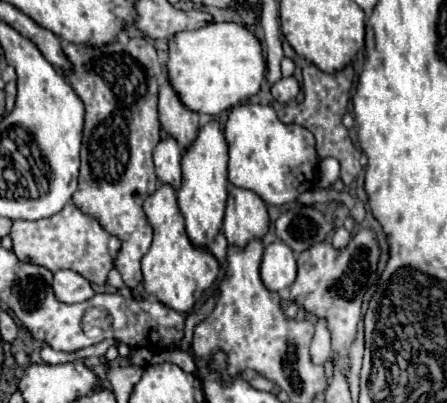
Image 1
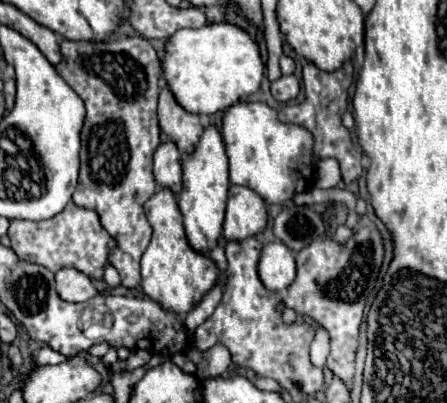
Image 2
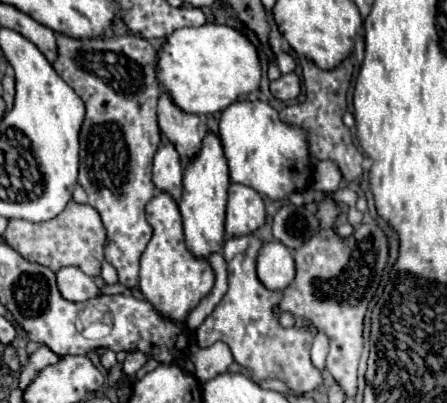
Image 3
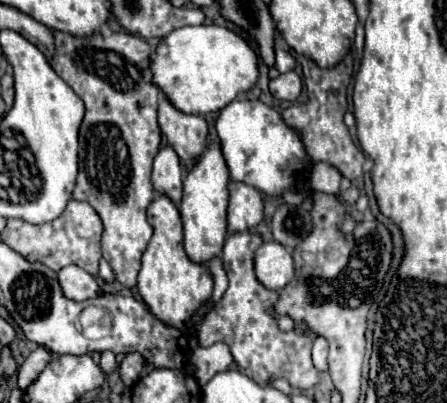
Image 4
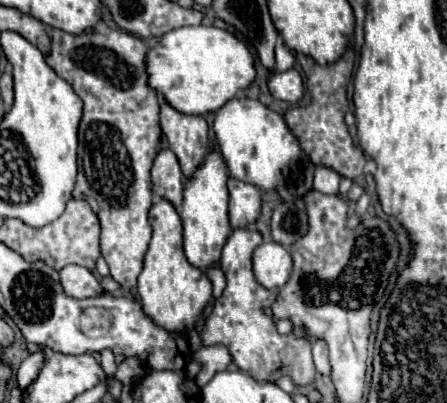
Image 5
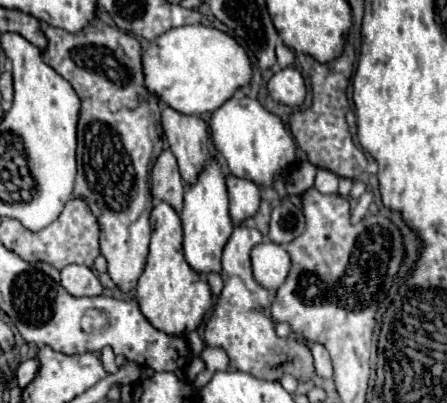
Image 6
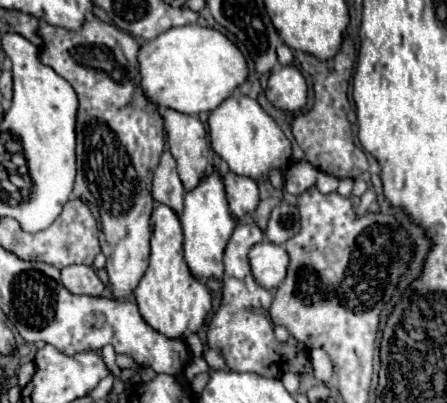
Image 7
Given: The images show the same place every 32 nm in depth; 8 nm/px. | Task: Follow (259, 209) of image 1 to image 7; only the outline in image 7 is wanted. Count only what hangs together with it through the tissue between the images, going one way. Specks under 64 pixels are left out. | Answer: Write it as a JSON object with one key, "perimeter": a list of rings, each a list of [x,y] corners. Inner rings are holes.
{"perimeter":[[[226,172],[224,184],[226,184],[230,212],[236,220],[240,220],[246,214],[252,214],[256,210],[260,198],[258,198],[258,184],[252,178],[236,176],[234,172]]]}

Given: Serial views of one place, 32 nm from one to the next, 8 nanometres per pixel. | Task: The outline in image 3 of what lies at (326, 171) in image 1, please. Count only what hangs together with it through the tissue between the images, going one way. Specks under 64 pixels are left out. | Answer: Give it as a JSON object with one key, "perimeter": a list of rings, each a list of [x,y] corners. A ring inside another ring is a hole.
{"perimeter":[[[332,160],[314,162],[314,188],[322,192],[334,192],[339,189],[342,174]]]}

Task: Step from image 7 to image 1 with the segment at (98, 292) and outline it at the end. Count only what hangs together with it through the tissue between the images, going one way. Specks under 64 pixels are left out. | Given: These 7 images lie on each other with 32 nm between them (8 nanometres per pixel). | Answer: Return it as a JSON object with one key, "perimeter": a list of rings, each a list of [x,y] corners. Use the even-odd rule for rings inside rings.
{"perimeter":[[[58,270],[54,274],[52,288],[54,288],[56,300],[64,302],[64,304],[84,302],[84,300],[94,296],[92,284],[86,278],[82,278],[80,274],[72,272],[72,270]]]}

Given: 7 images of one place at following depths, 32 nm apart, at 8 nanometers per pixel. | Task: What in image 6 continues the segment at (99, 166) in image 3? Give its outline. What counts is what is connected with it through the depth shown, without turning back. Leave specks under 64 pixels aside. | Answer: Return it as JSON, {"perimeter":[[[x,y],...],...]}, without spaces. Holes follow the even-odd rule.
{"perimeter":[[[42,24],[48,38],[48,48],[44,62],[52,66],[64,80],[70,82],[74,92],[82,100],[80,120],[78,120],[78,176],[74,186],[74,196],[88,202],[90,210],[100,224],[100,250],[108,262],[108,274],[116,286],[124,292],[136,288],[138,276],[144,270],[144,260],[150,242],[150,170],[156,156],[162,152],[162,126],[160,126],[160,104],[158,98],[144,86],[144,66],[142,66],[142,44],[136,36],[124,30],[106,26],[98,30],[98,24],[90,24],[78,34],[70,34],[62,28]]]}

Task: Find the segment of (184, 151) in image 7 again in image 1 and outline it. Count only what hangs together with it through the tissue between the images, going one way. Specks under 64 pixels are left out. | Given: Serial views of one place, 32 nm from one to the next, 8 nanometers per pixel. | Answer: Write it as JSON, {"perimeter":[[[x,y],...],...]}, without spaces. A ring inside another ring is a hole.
{"perimeter":[[[164,80],[160,84],[158,112],[160,112],[160,124],[166,130],[166,134],[174,136],[182,148],[186,148],[196,138],[200,128],[198,112],[192,112],[182,104],[170,80]]]}

